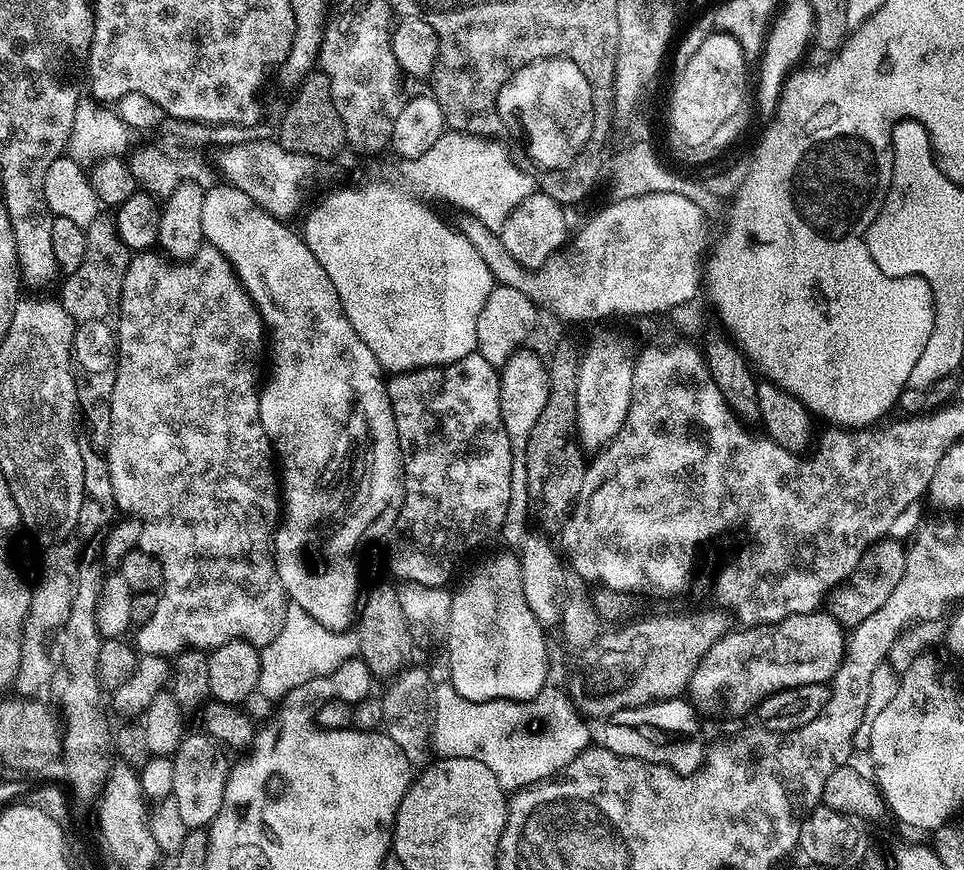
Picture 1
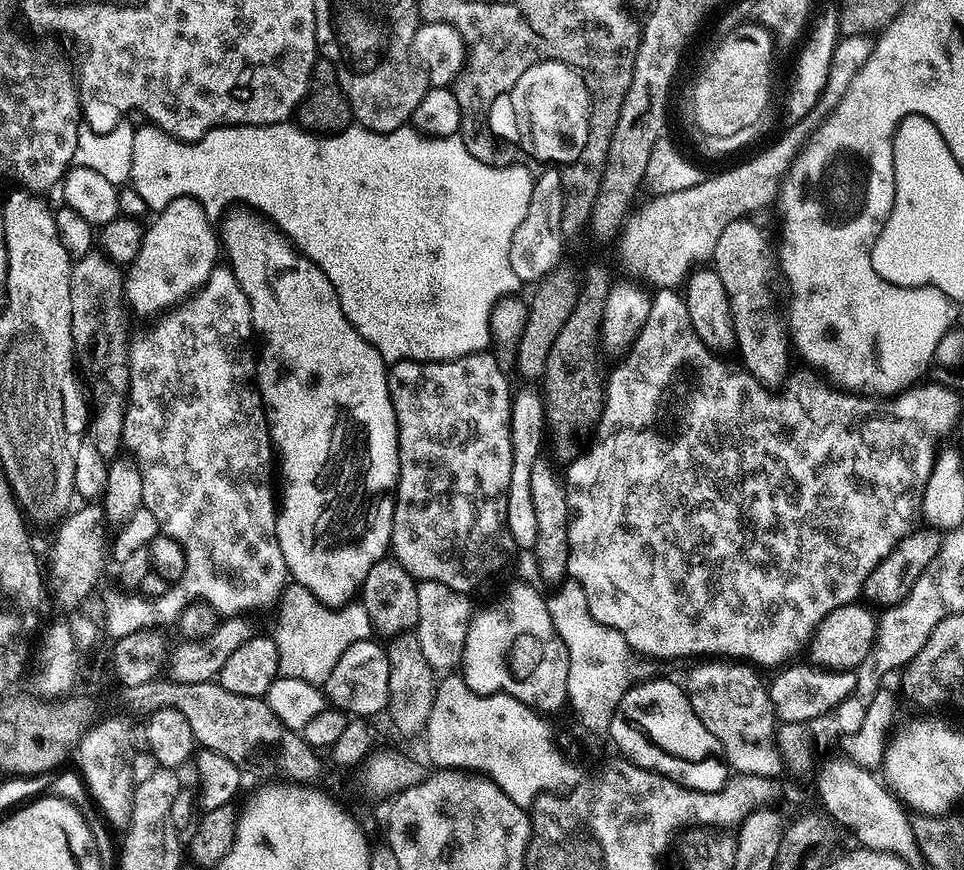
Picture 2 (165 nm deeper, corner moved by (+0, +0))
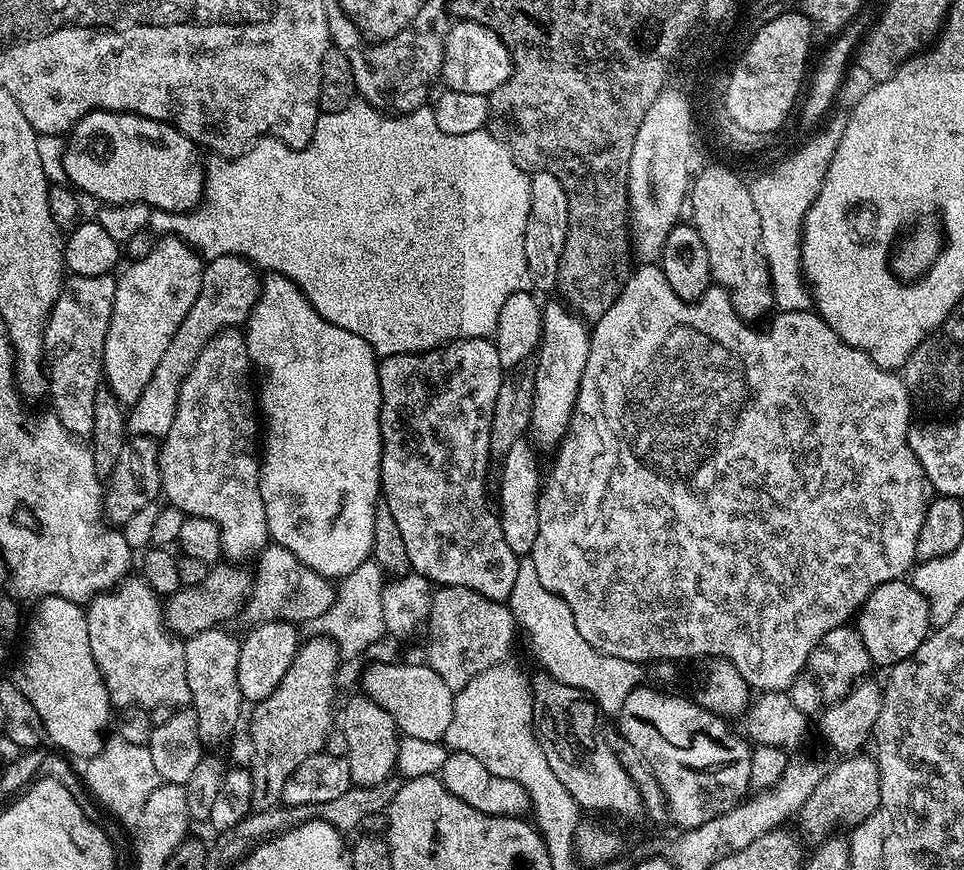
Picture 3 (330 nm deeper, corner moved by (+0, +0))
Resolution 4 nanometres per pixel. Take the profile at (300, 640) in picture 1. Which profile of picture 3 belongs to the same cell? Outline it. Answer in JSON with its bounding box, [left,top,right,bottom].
[314,558,386,657]

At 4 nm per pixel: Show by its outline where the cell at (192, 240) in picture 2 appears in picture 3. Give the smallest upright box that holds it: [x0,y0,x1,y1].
[103,235,205,406]

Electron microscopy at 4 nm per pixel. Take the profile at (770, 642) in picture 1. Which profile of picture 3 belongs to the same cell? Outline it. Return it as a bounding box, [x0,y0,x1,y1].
[854,578,931,666]

